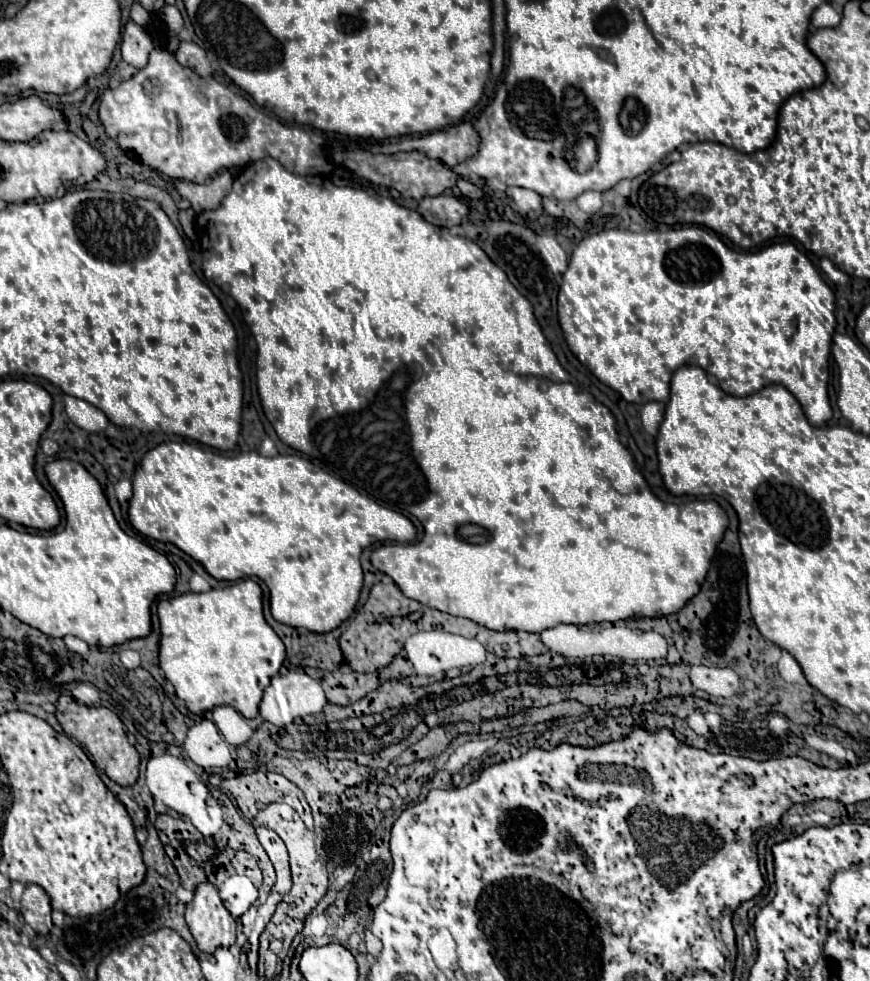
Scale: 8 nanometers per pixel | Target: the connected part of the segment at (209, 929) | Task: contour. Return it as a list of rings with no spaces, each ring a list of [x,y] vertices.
[[[211,882],[197,886],[195,898],[187,904],[185,920],[203,952],[213,954],[217,948],[229,948],[235,942],[235,920]]]

